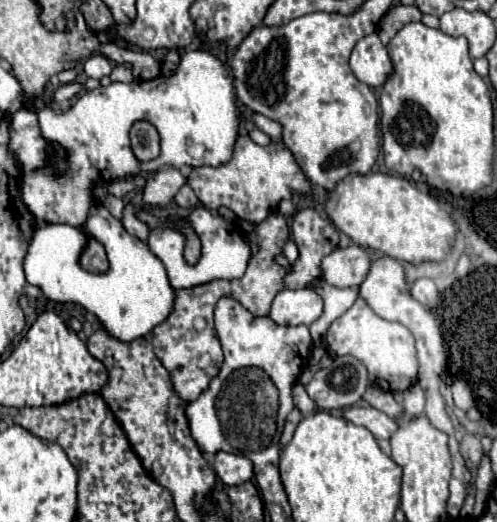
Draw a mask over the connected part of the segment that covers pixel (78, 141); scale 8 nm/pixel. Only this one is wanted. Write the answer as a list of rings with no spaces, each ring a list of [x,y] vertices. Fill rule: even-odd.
[[[196,50],[196,52],[186,52],[178,64],[178,70],[170,76],[170,78],[154,78],[154,80],[134,80],[130,84],[124,84],[124,82],[112,82],[110,86],[102,86],[102,88],[96,88],[96,90],[90,90],[90,92],[84,92],[66,112],[54,112],[52,108],[44,108],[39,112],[39,126],[42,136],[54,144],[58,144],[60,148],[68,150],[64,152],[64,158],[68,162],[68,172],[66,174],[58,174],[58,172],[52,172],[52,168],[44,168],[44,170],[38,170],[38,172],[30,172],[24,176],[22,180],[22,202],[28,206],[30,214],[38,220],[44,220],[44,222],[64,222],[64,224],[70,224],[70,226],[82,226],[86,222],[86,216],[88,216],[88,208],[92,204],[92,186],[94,182],[102,182],[102,180],[112,180],[112,178],[124,178],[124,176],[132,176],[136,174],[136,170],[158,170],[162,166],[172,166],[172,168],[182,168],[182,166],[222,166],[226,164],[226,160],[230,160],[230,152],[234,148],[234,140],[236,140],[236,132],[238,132],[238,114],[236,114],[236,96],[234,96],[234,88],[232,88],[232,80],[230,76],[226,76],[226,64],[208,54],[208,52],[202,52],[202,50]],[[136,122],[150,122],[154,126],[160,136],[160,154],[156,160],[156,168],[154,168],[154,160],[150,162],[140,162],[136,160],[132,148],[130,148],[130,128],[136,124]]]

